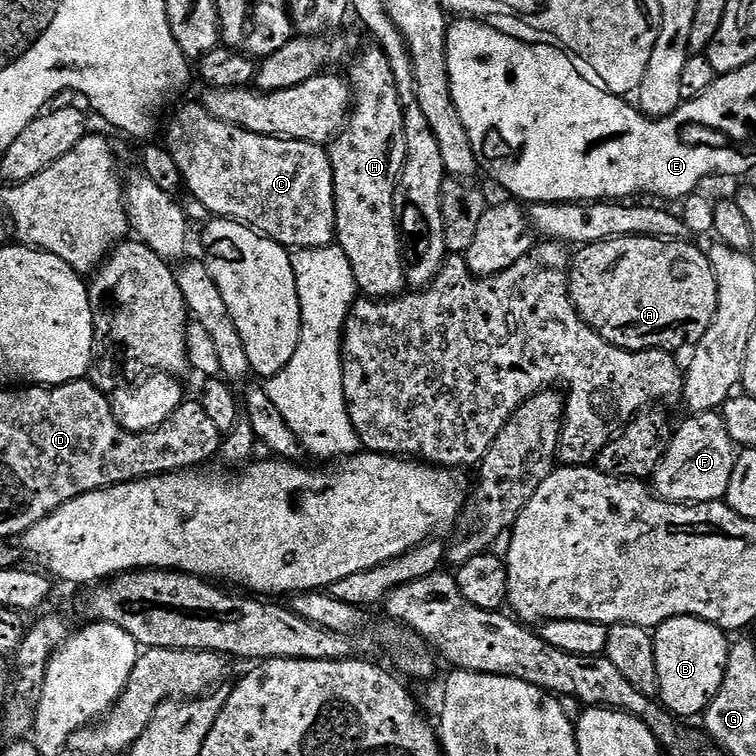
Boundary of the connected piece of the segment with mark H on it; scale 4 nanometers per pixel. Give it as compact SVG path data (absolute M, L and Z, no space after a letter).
M371 46L356 61L353 59L350 87L354 103L344 131L327 149L334 174L334 202L336 203L335 243L350 258L350 270L354 270L357 289L368 298L395 298L405 291L405 261L402 259L401 231L397 225L394 204L400 176L406 162L406 130L402 118L402 106L390 70L390 58L379 46Z

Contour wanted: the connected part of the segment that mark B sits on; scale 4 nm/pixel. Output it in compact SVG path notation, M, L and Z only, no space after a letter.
M693 616L670 618L655 629L659 703L673 716L699 717L718 694L726 670L729 637L721 628Z

